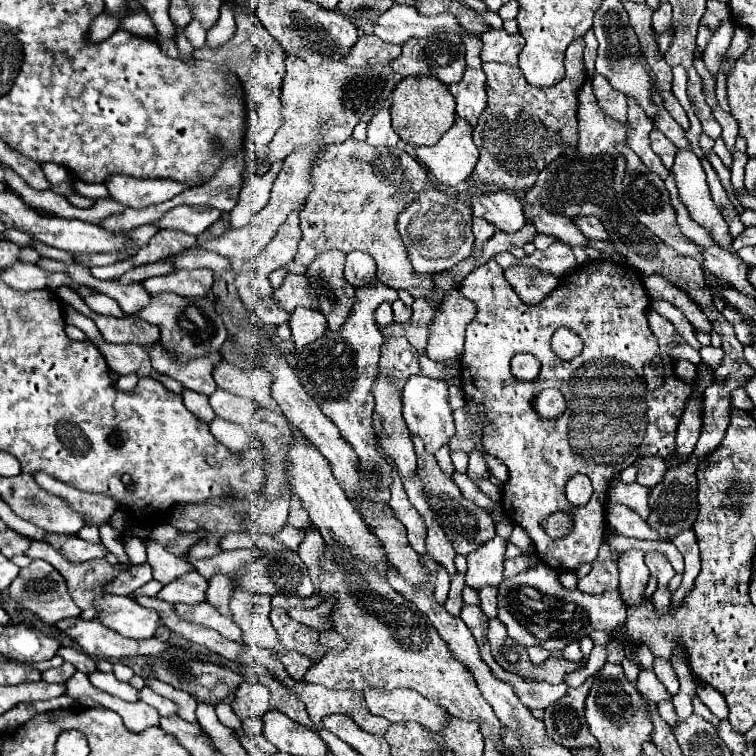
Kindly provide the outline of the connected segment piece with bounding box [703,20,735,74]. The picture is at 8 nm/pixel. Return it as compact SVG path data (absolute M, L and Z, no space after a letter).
M723 20L717 30L713 32L705 52L703 52L703 58L705 58L705 66L709 68L709 72L717 74L719 72L719 58L725 54L725 50L729 48L729 42L733 38L733 32L735 32L735 26L731 20Z

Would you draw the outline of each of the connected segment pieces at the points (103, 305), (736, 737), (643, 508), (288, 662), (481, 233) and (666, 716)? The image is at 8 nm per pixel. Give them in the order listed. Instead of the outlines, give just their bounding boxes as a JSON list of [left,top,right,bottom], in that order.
[[83,293,123,317],[717,720,747,754],[609,480,649,520],[275,652,313,682],[473,218,495,248],[657,700,675,724]]

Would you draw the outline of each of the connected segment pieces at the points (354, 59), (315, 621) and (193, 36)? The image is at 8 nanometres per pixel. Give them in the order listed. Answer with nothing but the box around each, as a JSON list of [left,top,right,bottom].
[[343,34,401,66],[289,604,329,632],[185,20,205,48]]

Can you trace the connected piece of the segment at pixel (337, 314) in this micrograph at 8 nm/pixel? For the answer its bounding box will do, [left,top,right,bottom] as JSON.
[307,248,355,330]

